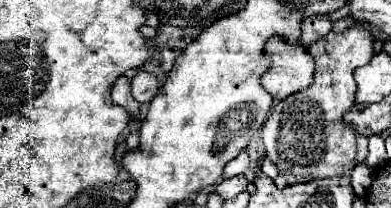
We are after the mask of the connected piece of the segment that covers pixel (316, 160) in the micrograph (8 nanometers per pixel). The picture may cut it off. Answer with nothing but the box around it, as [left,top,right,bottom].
[261,25,373,181]

